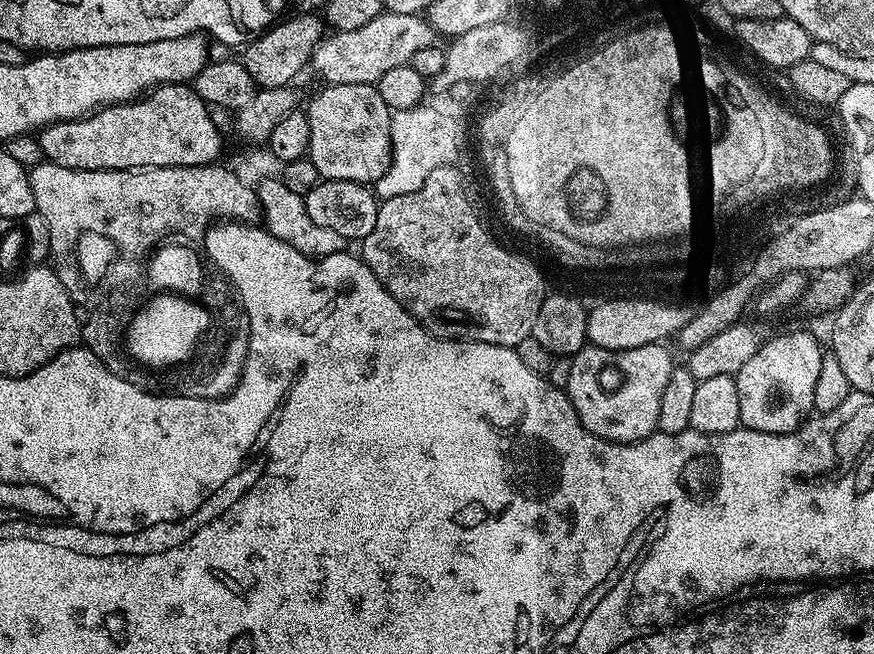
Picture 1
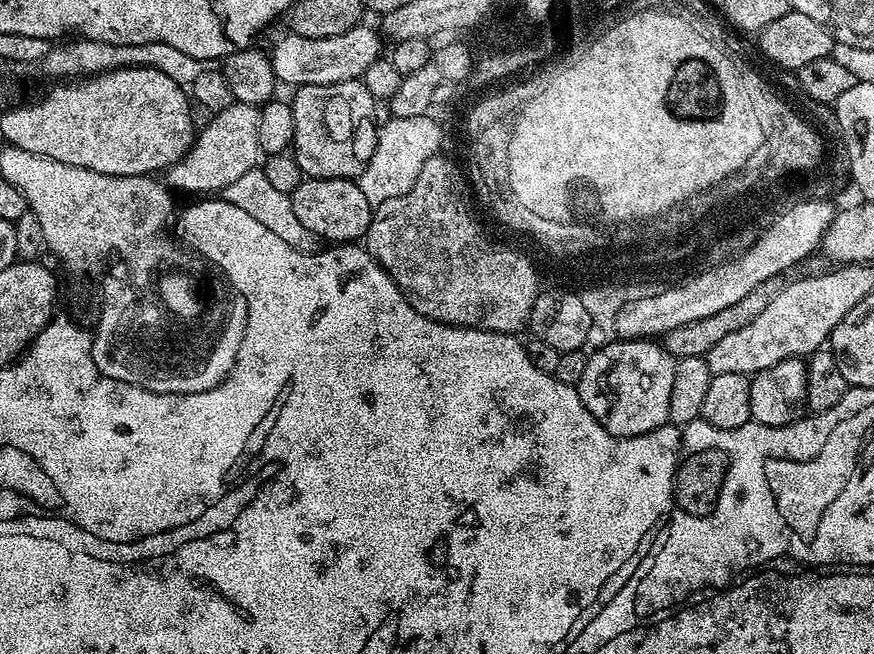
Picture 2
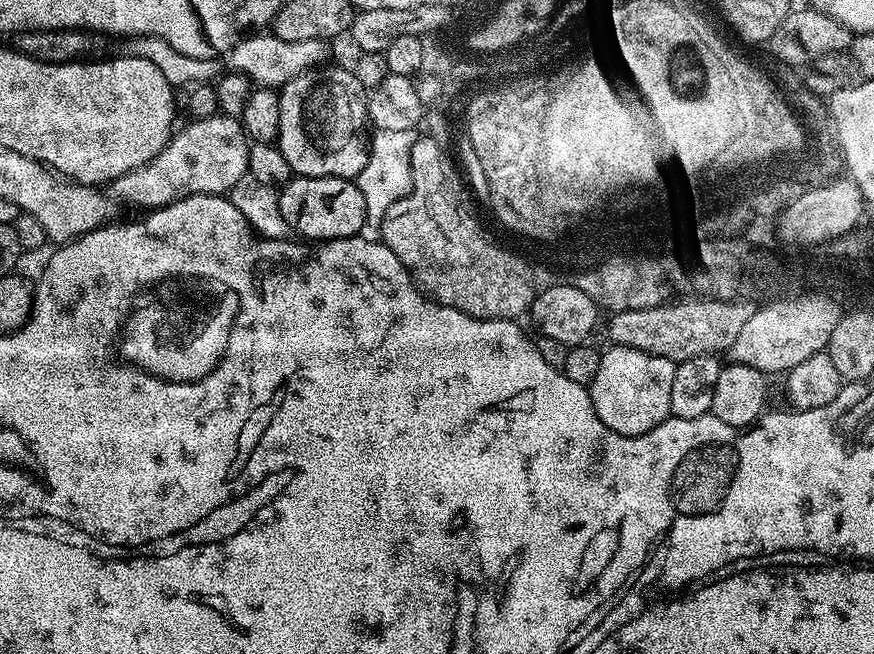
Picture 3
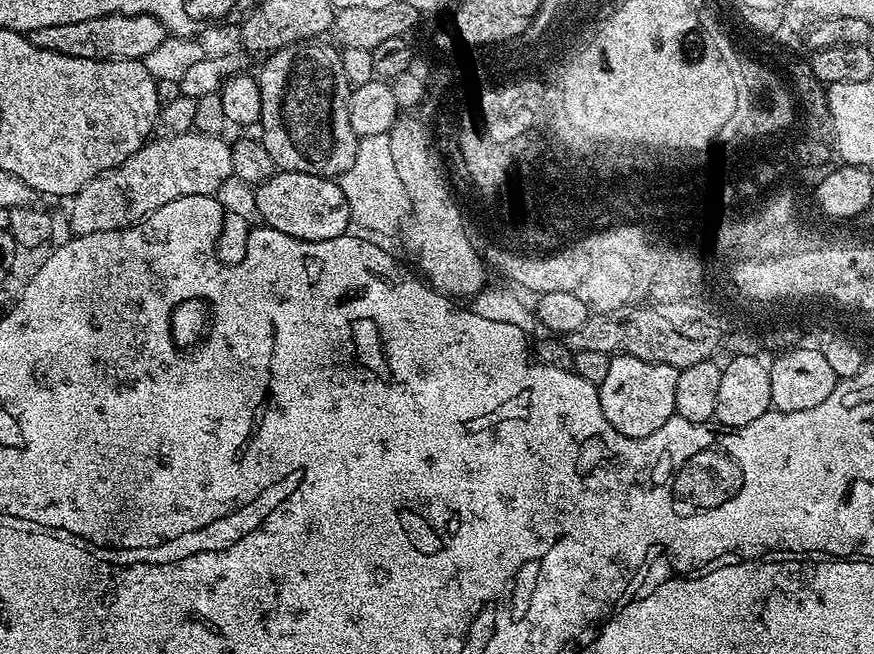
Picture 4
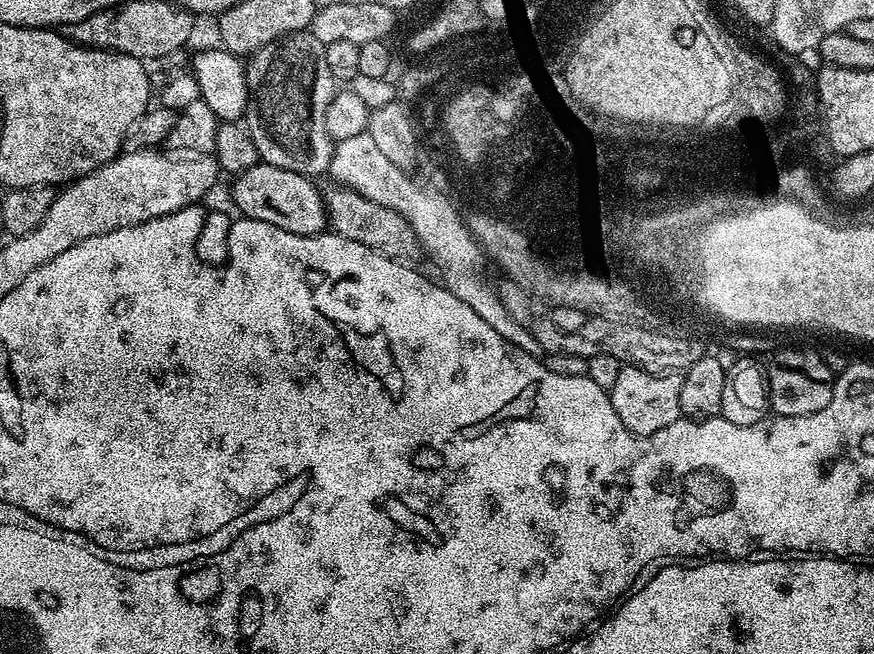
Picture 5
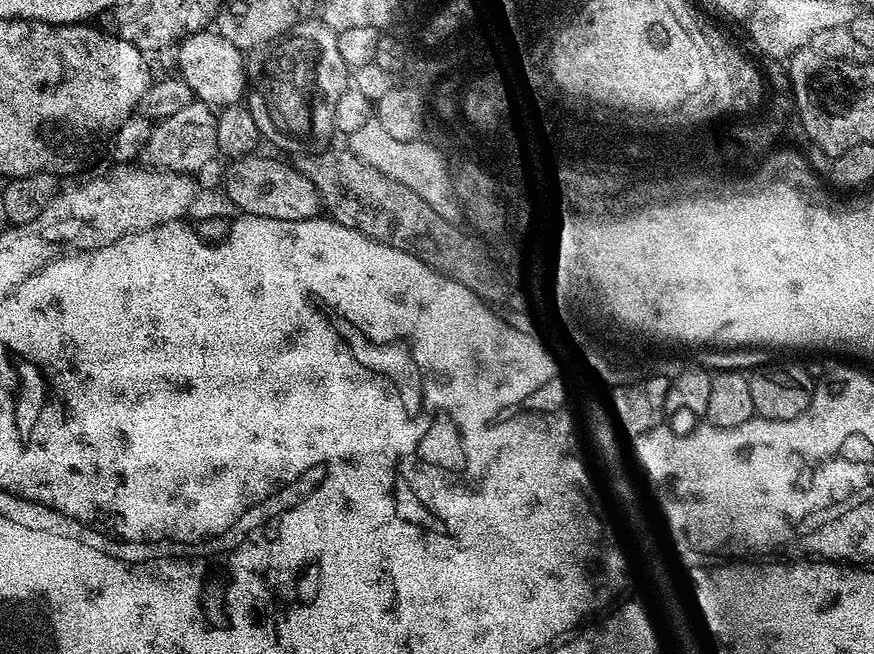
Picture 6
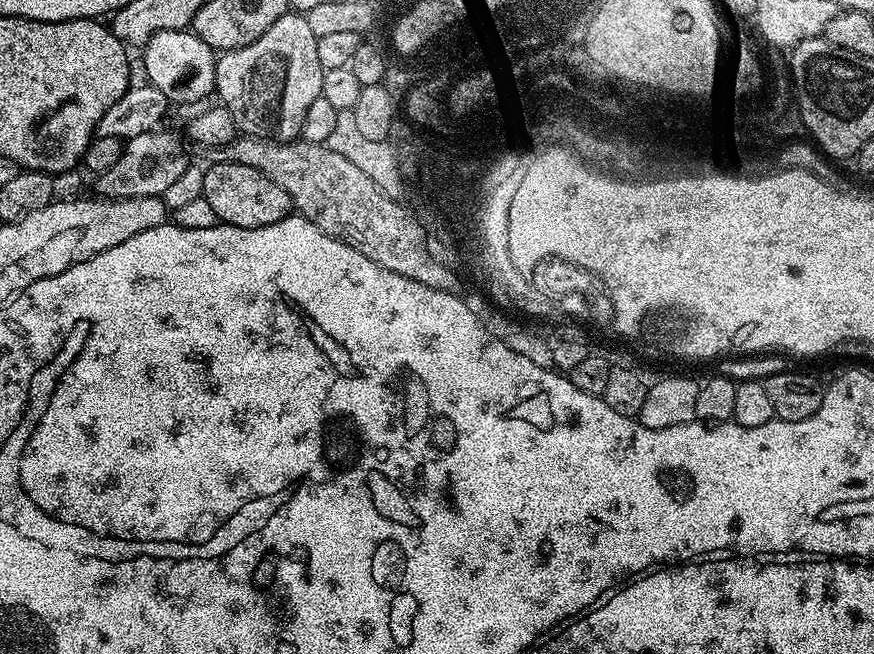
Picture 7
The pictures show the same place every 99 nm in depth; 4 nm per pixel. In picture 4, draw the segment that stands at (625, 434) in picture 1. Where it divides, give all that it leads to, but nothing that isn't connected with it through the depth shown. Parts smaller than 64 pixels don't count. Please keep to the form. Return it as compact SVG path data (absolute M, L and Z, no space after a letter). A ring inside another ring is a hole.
M613 355L606 378L598 385L606 422L610 422L618 434L626 434L630 438L646 438L646 434L654 434L658 426L666 426L670 417L677 415L675 390L680 371L674 366L643 361L630 355Z

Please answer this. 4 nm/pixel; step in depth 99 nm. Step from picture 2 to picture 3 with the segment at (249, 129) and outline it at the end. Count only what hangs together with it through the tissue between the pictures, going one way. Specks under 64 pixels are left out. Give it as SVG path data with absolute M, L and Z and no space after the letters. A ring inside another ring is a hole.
M217 114L205 120L193 119L184 129L177 131L169 140L168 145L160 151L150 162L122 174L122 178L113 180L110 185L113 201L121 200L124 204L133 204L136 208L143 210L155 210L165 208L167 204L173 204L187 196L206 194L207 196L218 196L231 193L232 187L239 180L245 179L248 171L248 149L249 141L246 139L244 129L240 121L234 116Z

